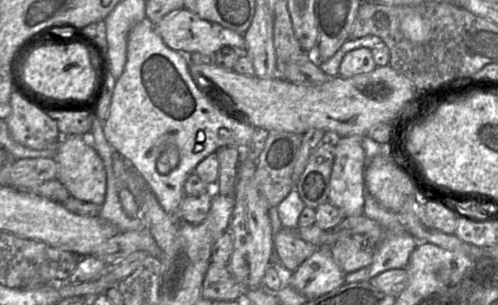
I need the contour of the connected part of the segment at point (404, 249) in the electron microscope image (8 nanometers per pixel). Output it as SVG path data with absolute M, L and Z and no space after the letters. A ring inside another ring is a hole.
M366 192L363 215L380 223L386 231L375 251L366 281L388 270L406 269L418 241L402 224L399 214L386 209Z

